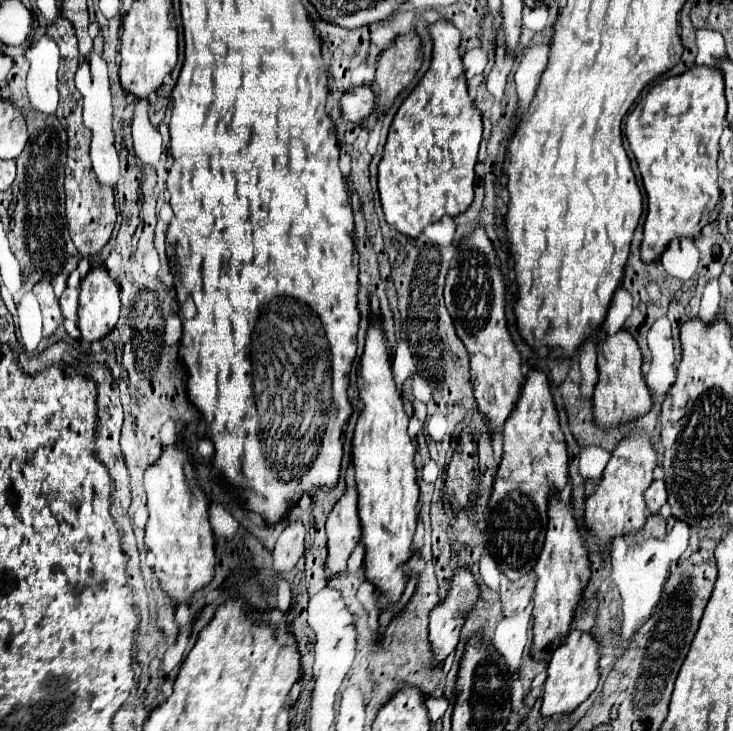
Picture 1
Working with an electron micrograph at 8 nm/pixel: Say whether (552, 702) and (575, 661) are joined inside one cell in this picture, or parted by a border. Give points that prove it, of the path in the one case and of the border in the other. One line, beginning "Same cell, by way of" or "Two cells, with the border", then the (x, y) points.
Same cell, by way of (556, 692)

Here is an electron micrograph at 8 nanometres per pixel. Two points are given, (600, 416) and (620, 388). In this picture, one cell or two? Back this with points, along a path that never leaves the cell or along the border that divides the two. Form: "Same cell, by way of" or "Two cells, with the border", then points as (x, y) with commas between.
Same cell, by way of (603, 417), (617, 414)

